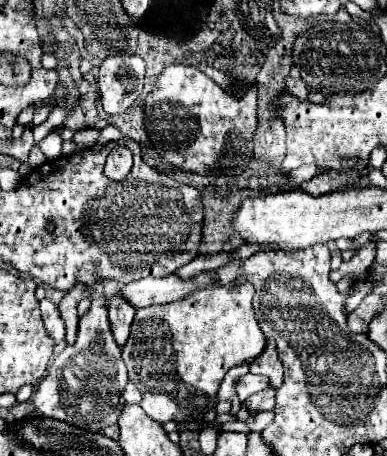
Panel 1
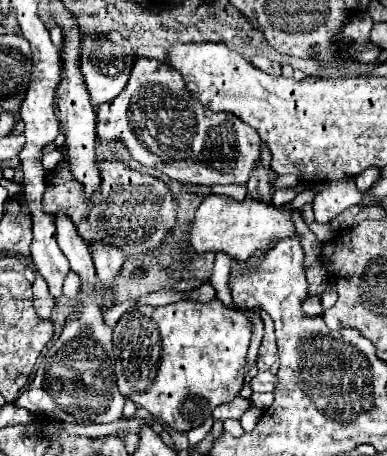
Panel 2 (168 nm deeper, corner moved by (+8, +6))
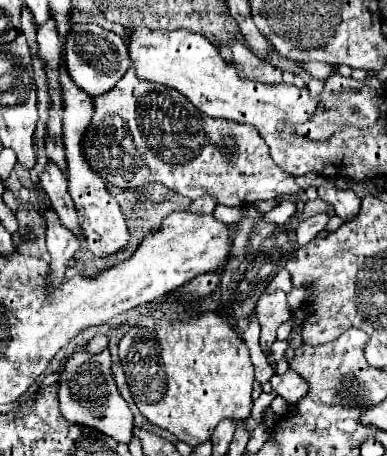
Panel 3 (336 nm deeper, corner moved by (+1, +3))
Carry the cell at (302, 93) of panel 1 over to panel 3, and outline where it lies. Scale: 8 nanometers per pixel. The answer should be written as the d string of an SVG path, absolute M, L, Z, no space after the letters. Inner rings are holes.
M233 43L231 47L233 51L233 61L237 63L239 75L247 77L247 79L255 79L255 81L263 81L263 83L277 83L281 81L281 69L251 55L251 51L241 45L241 43Z

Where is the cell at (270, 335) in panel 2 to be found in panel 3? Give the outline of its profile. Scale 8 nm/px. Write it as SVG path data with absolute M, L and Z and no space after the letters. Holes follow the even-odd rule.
M275 291L273 295L263 293L259 297L259 301L257 301L255 317L261 323L261 347L263 347L263 352L267 355L267 359L269 359L269 363L271 363L271 367L273 367L273 371L276 373L277 363L271 357L269 347L275 343L279 325L291 319L291 309L287 305L287 295L283 291Z

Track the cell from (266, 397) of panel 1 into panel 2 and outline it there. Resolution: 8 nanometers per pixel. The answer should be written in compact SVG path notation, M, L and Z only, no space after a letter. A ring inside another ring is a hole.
M236 398L236 400L232 400L230 404L220 404L220 408L216 408L214 412L212 412L212 418L214 420L228 420L228 418L234 418L234 420L240 420L242 418L242 414L248 410L248 406L250 406L250 400L244 400L244 398Z

